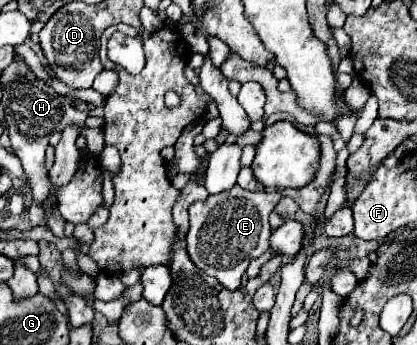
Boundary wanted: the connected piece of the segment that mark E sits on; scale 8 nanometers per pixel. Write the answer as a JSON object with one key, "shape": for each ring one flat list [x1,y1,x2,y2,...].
{"shape":[[234,184,230,190,194,202,190,212,190,230,186,234,188,256,194,266,208,276,214,276,224,288,236,290,250,260,270,250,270,224,268,216,278,204,282,194,250,192]]}

